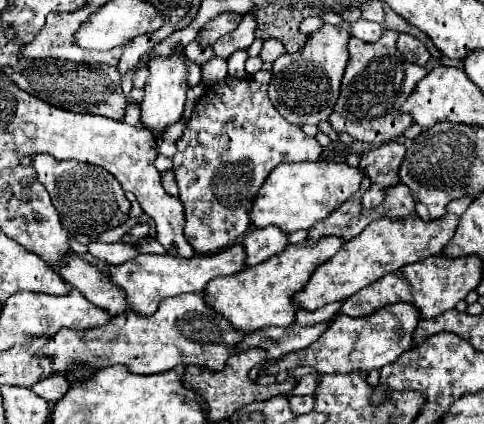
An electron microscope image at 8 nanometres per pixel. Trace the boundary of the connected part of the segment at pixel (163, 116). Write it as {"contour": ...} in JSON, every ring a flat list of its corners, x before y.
{"contour":[[177,45,171,55,161,57,153,51,149,51,149,79,145,83,145,99,141,101,141,123,149,127,155,133,163,133,163,129,175,121,181,119,183,115,183,105,185,105,185,93,187,93,187,57,185,57,185,47]]}

